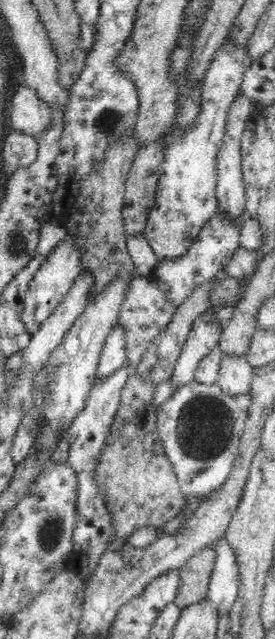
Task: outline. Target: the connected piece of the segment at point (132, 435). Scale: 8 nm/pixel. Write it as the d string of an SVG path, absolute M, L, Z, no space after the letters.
M130 373L123 386L120 406L113 416L110 432L107 434L105 445L101 448L101 457L96 466L96 483L106 495L106 507L110 511L112 527L117 537L130 537L136 530L154 527L162 531L172 518L179 516L185 507L186 498L181 492L174 468L170 465L163 449L163 441L157 434L157 416L160 406L152 402L157 385L149 382L144 374Z

